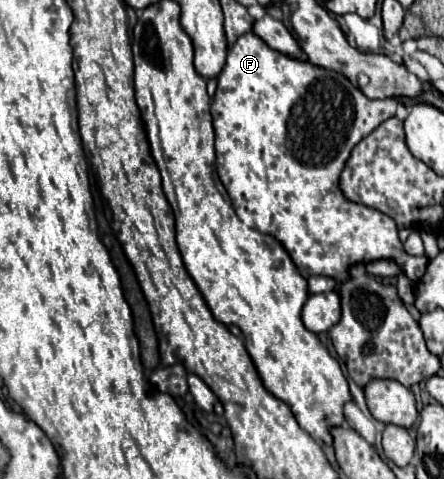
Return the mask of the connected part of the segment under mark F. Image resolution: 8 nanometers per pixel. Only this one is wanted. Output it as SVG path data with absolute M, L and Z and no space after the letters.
M254 33L240 35L230 47L210 107L216 133L216 171L238 217L254 229L278 239L302 277L322 275L340 283L348 279L352 265L366 265L378 259L394 261L414 283L424 275L428 259L412 257L404 251L398 239L398 227L390 217L370 207L350 203L342 191L338 191L338 175L352 147L370 135L378 123L396 115L396 105L396 99L368 99L346 77L306 61L290 59L266 47Z

